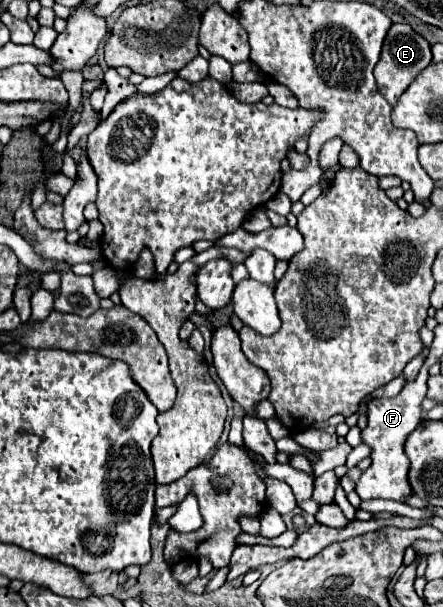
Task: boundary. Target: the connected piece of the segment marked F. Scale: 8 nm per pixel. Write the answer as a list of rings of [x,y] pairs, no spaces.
[[[427,366],[421,368],[415,380],[405,382],[403,390],[395,398],[381,398],[381,400],[371,400],[369,410],[367,410],[367,426],[361,432],[361,442],[371,448],[371,466],[363,472],[361,480],[355,486],[355,492],[363,500],[371,498],[389,498],[389,500],[399,500],[403,502],[405,496],[411,494],[411,486],[407,482],[407,470],[409,470],[409,458],[403,452],[405,438],[419,426],[423,418],[423,408],[421,402],[427,396]]]

